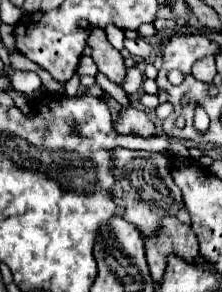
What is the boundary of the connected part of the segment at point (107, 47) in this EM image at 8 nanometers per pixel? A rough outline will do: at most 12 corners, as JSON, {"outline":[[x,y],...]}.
{"outline":[[87,20],[87,46],[97,70],[115,84],[125,78],[121,54],[107,42],[105,30]]}

